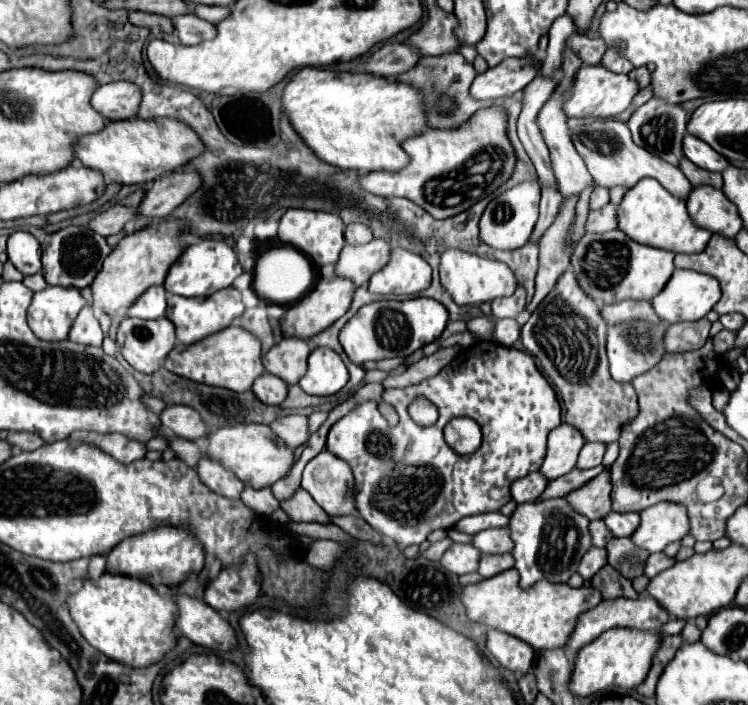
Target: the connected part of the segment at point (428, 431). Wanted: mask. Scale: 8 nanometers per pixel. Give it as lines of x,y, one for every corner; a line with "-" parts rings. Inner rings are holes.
486,340
486,350
480,344
466,348
466,352
452,360
446,368
442,368
438,376
432,376
414,386
384,390
382,400
396,410
400,418
396,426
388,424
388,420
380,414
376,402
362,402
330,428
326,448
350,464
356,478
356,510
360,512
360,516
376,532
400,546
422,544
434,528
452,528
464,516
500,510
506,502
512,500
512,482
520,476
540,470
540,464
546,456
548,432
562,422
558,396
542,376
542,372
536,368
534,358
528,352
506,348
492,340
-
416,396
424,396
432,404
436,404
440,412
436,424
424,428
410,418
408,406
412,404
412,400
416,400
-
458,416
468,416
482,428
482,446
466,456
456,454
446,444
442,434
444,426

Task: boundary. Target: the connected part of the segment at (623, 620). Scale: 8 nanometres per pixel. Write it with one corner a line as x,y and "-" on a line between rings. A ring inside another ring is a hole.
640,596
636,600
628,600
628,598
602,600
596,608
592,608
580,616
580,620
578,620
578,624
570,636
568,648
578,652
582,646
590,644
602,632
606,632
614,626
628,626
628,628
640,628
640,630
660,630
668,620
670,620
668,612
664,612
664,608
660,608
660,604
656,604
656,600
652,600
652,596

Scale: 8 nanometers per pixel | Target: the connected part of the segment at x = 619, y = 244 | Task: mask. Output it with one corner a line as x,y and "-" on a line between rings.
620,230
604,234
584,234
572,254
572,268
584,292
598,304
614,304
620,300
652,300
670,280
674,272
674,254
650,246
642,246

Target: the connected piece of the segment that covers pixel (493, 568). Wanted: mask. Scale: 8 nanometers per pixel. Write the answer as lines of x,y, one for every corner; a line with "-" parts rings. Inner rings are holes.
500,554
500,556
482,556
480,560
480,568
478,572
484,576
484,578
490,578
490,576
496,576
504,570
510,570
514,568
514,560
510,554

